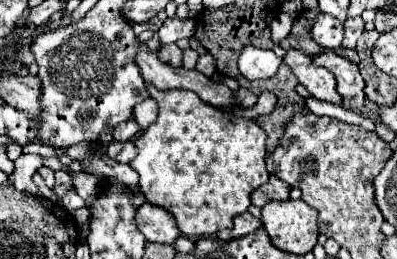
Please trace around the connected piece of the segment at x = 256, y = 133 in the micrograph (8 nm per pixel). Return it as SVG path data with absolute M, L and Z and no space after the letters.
M147 83L151 97L155 97L159 105L159 115L155 123L147 127L147 131L135 141L139 153L129 163L139 173L139 187L145 199L153 205L167 209L183 235L187 237L209 237L215 235L219 229L231 225L231 219L239 213L245 213L251 205L249 195L253 189L261 187L269 179L269 171L265 165L265 131L253 121L229 111L211 107L197 97L193 91L185 89L171 89L159 91Z

